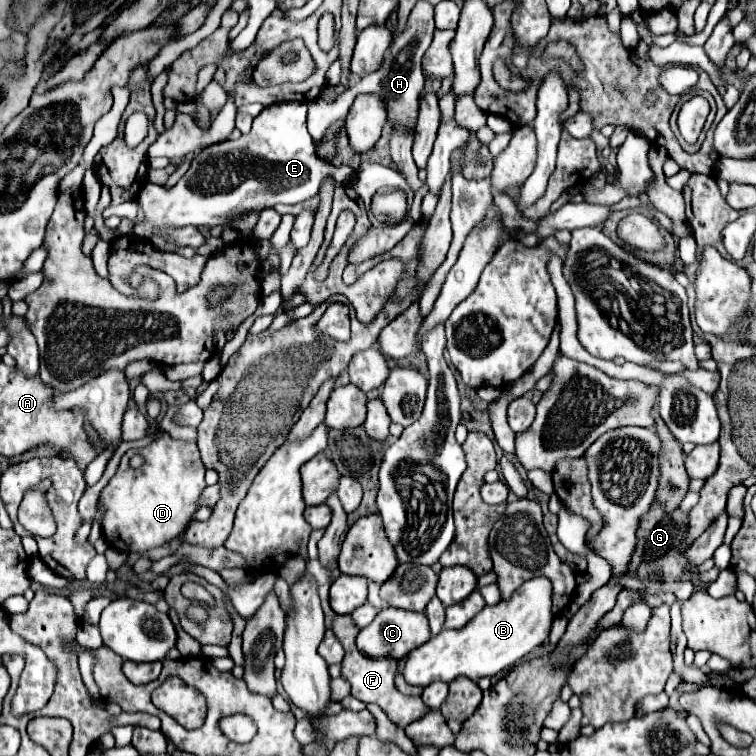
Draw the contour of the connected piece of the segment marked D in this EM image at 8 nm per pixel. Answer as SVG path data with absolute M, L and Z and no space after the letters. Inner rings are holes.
M160 433L142 449L126 451L116 475L100 493L106 509L102 529L108 545L118 551L146 555L148 549L176 539L188 527L198 509L200 493L206 487L204 471L196 441L174 439L168 433ZM134 455L144 457L144 465L140 469L130 467L130 459Z

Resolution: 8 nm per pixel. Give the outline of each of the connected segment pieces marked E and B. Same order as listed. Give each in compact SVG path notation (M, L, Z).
M288 101L288 103L276 103L268 105L252 123L252 131L242 135L236 141L220 141L210 147L204 147L194 159L186 175L170 189L164 191L160 185L146 183L138 195L138 201L144 209L146 221L144 225L136 225L134 233L142 235L144 239L150 239L154 233L154 227L184 227L184 225L196 225L196 227L222 227L222 243L234 245L240 241L238 229L232 227L234 219L240 219L252 211L264 211L278 203L296 205L302 203L318 193L320 181L330 173L330 165L320 161L316 157L316 145L306 129L306 103Z
M532 577L524 581L510 599L486 605L482 613L462 629L442 629L428 643L410 651L402 675L410 685L420 687L428 687L434 681L450 683L460 675L472 681L492 677L514 667L534 647L542 645L550 635L552 621L552 583L546 577Z

